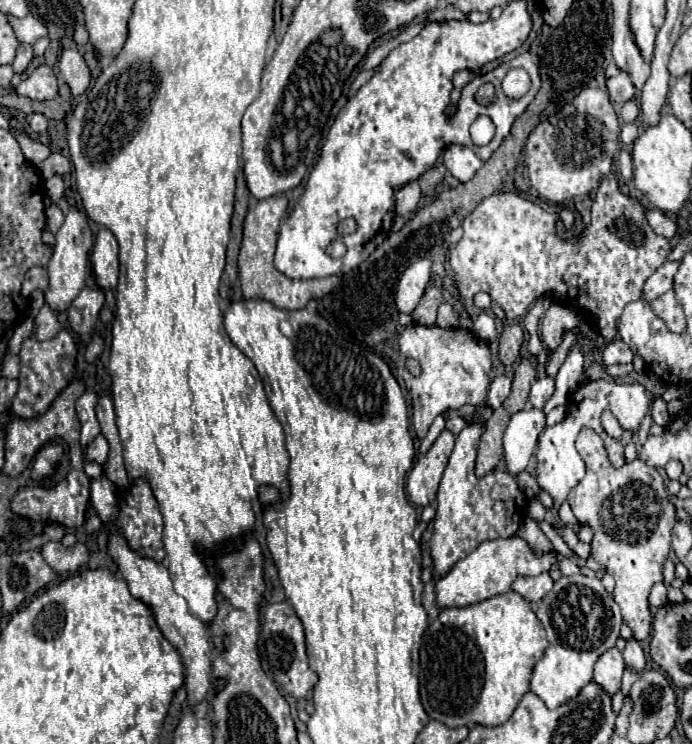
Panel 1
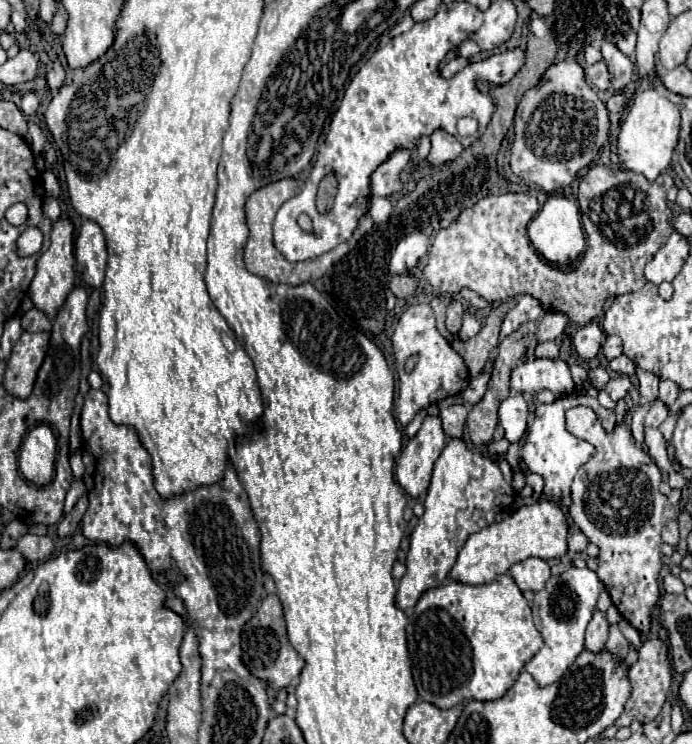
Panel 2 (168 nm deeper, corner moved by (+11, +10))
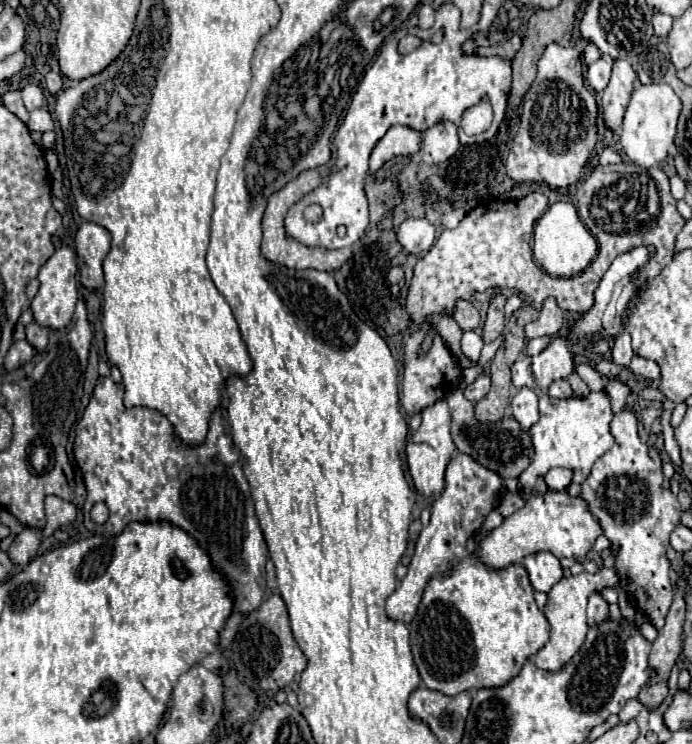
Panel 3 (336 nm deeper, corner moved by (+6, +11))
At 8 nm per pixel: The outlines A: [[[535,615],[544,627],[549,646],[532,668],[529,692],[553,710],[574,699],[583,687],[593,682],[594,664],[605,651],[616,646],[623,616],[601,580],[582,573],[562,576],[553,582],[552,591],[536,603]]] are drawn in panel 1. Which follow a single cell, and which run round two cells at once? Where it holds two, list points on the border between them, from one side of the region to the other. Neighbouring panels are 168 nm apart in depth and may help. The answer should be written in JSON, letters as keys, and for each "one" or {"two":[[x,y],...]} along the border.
{"A":"one"}

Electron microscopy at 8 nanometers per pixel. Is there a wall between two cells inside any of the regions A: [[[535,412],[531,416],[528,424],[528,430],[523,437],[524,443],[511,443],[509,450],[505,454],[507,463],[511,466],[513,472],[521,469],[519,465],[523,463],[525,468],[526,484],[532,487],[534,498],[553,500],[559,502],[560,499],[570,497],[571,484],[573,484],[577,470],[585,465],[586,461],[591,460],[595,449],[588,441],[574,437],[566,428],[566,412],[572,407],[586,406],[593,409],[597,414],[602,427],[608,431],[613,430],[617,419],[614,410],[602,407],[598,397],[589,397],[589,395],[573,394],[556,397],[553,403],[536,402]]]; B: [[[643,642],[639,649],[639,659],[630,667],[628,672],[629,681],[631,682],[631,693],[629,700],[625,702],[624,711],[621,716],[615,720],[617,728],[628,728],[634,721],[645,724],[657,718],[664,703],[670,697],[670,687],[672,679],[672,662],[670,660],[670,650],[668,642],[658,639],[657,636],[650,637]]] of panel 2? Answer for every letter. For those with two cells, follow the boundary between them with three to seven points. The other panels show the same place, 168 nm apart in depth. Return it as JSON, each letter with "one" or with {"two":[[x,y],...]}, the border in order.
{"A":{"two":[[525,473],[527,471],[536,472],[542,478],[543,496]]},"B":"one"}

